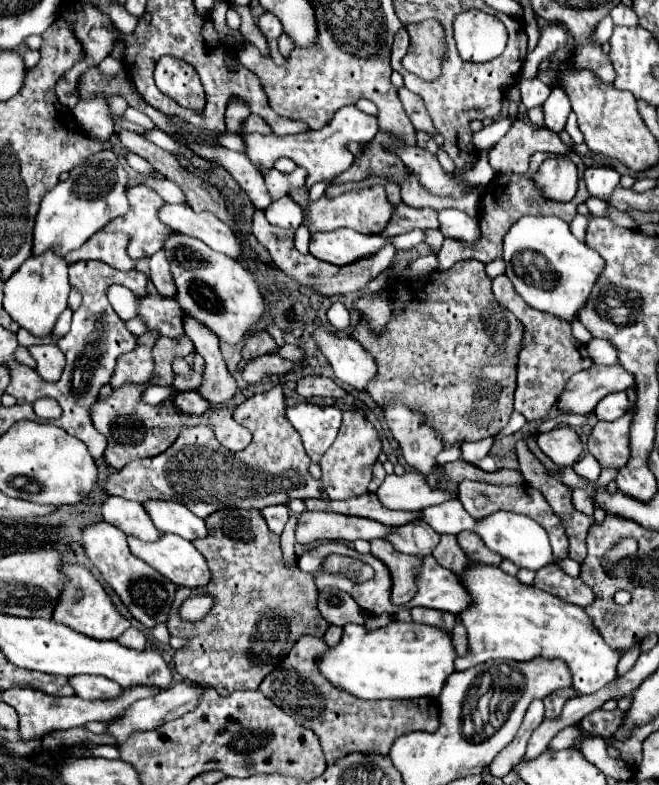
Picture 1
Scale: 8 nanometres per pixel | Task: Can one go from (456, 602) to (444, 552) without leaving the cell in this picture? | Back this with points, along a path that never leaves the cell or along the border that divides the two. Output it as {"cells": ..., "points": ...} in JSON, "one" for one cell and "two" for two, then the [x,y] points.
{"cells":"two","points":[[432,555],[443,568],[448,568],[458,576]]}

